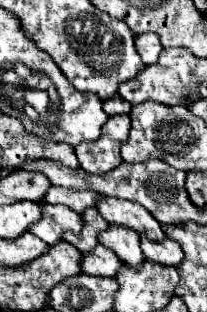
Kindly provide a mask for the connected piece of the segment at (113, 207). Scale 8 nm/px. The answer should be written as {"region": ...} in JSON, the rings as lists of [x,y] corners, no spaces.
{"region":[[[103,195],[103,197],[99,197],[99,203],[95,203],[95,207],[107,223],[125,225],[129,229],[135,229],[137,233],[143,231],[143,233],[147,233],[147,237],[151,241],[165,239],[165,233],[163,233],[159,221],[149,211],[143,211],[143,207],[139,207],[139,203],[127,203],[123,199]]]}

